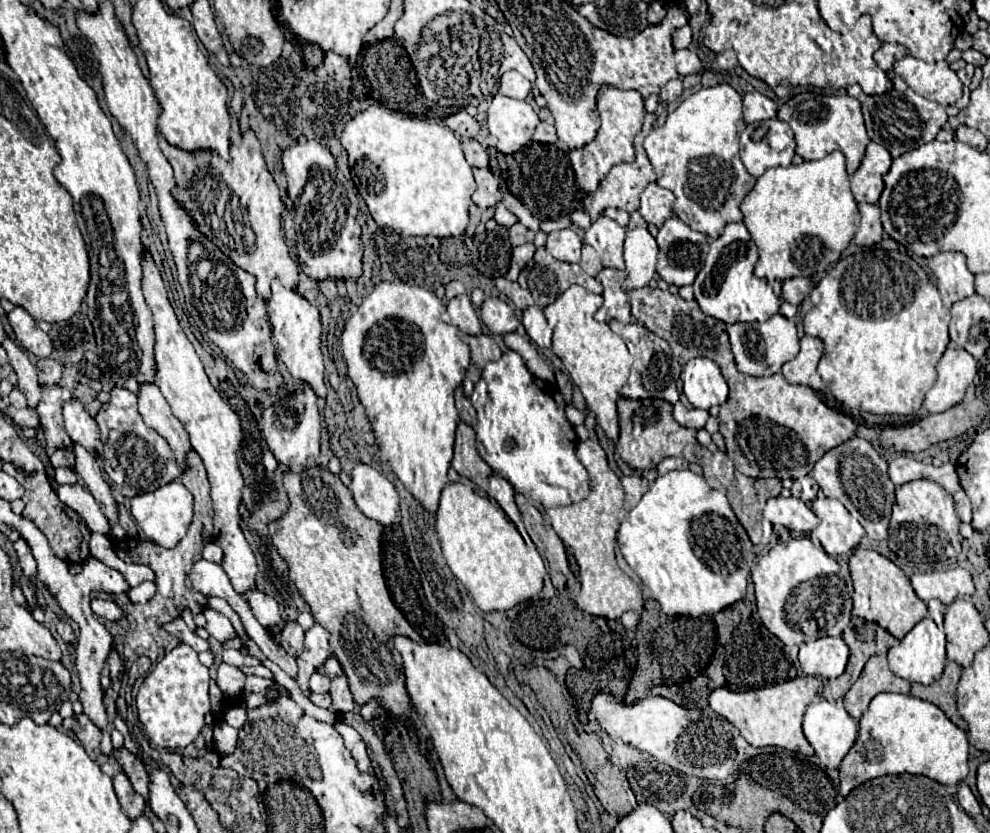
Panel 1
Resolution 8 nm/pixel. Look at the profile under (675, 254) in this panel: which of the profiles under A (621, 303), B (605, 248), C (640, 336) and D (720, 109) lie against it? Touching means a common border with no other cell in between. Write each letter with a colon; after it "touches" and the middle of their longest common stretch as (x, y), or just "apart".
A: apart
B: apart
C: apart
D: touches (692, 227)

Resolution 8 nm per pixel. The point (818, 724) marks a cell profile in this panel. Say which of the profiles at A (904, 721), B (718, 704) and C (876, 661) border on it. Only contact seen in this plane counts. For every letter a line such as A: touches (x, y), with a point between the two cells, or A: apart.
A: touches (851, 746)
B: touches (802, 721)
C: touches (851, 715)

